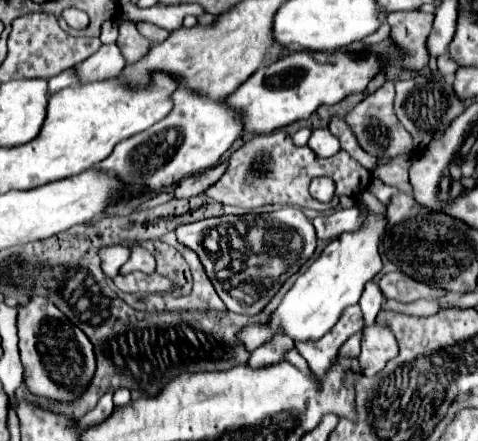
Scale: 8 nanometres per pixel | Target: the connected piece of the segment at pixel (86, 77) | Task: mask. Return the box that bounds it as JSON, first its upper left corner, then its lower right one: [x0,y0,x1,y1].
[74,42,126,82]

